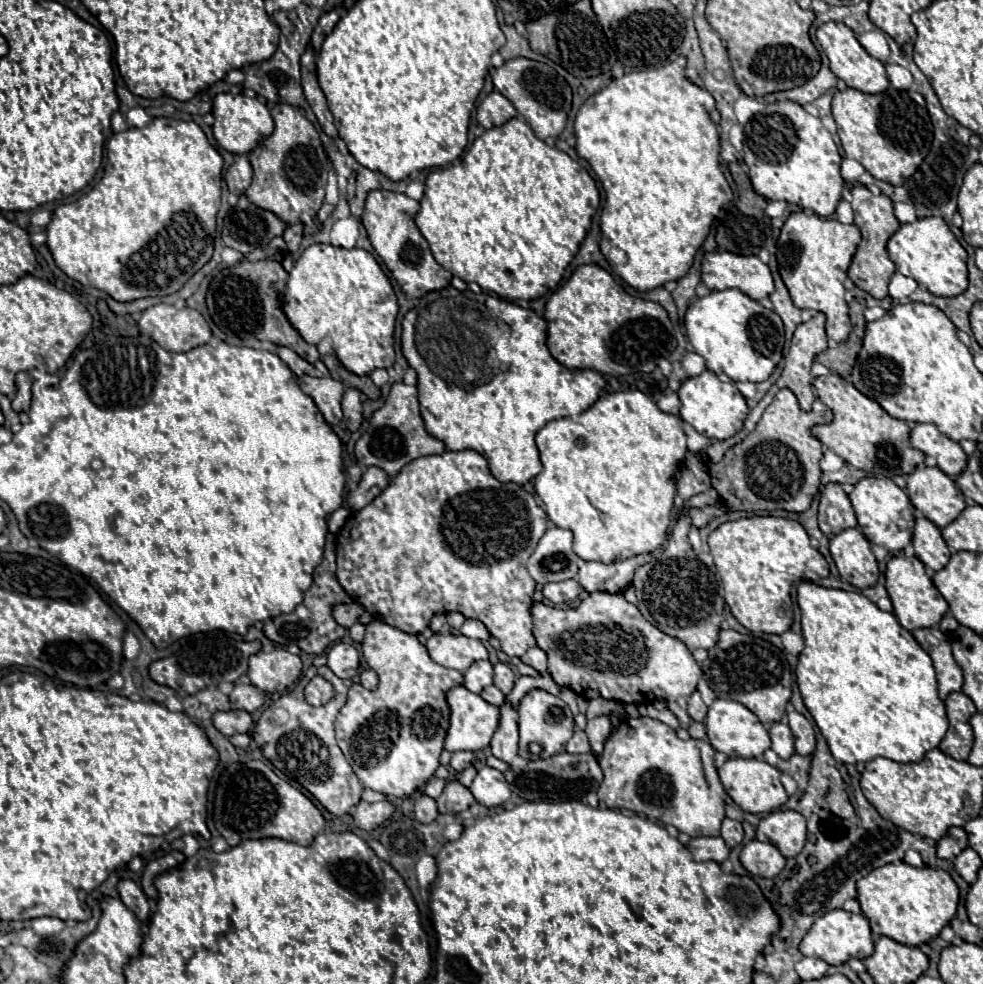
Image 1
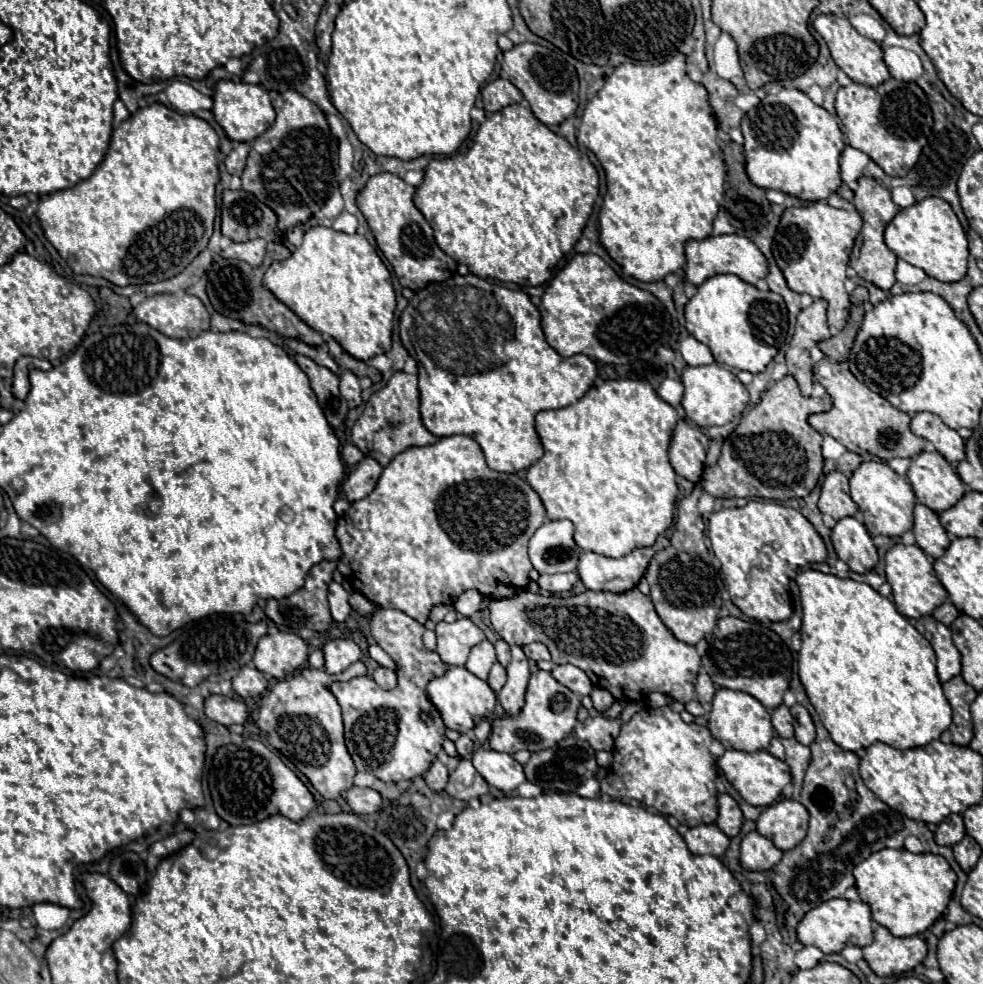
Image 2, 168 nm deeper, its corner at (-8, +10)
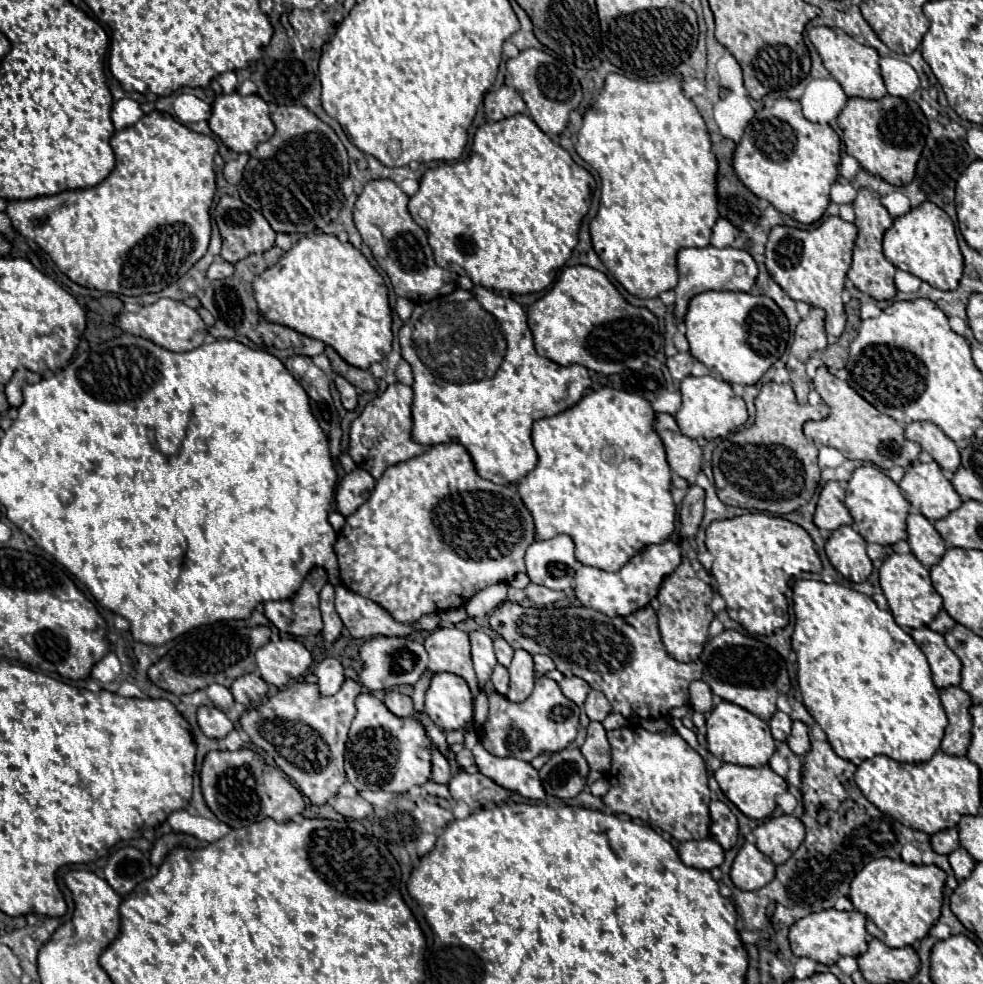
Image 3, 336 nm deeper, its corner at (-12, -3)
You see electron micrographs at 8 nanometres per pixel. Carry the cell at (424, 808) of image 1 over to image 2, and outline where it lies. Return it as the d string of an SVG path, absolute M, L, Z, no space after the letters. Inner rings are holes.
M435 760L433 762L433 766L423 774L423 778L425 778L425 782L427 782L427 786L433 790L433 792L443 792L445 790L445 784L447 784L447 778L449 778L449 772L447 772L447 768L439 762L439 760Z

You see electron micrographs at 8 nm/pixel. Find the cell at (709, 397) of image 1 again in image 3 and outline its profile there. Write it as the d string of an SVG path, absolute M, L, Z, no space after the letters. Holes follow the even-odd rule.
M705 375L705 377L685 377L681 381L681 397L683 397L683 405L677 411L675 419L677 425L681 429L683 435L699 439L715 439L715 437L727 437L731 431L735 431L737 427L745 425L747 421L747 407L745 401L741 397L737 397L731 389L731 385L719 377L713 375Z

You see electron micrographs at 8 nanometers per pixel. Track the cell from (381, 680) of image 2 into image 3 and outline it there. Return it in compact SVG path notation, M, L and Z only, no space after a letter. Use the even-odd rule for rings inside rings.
M397 689L387 691L387 693L385 693L383 703L385 703L385 705L387 705L387 709L389 709L393 715L397 715L397 717L411 717L411 715L415 715L411 697L409 697L407 693L397 691Z

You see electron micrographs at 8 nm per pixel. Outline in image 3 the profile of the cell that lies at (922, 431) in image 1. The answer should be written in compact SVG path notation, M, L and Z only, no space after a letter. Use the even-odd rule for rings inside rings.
M915 421L905 427L905 437L919 443L943 471L955 471L961 465L957 445L931 421Z

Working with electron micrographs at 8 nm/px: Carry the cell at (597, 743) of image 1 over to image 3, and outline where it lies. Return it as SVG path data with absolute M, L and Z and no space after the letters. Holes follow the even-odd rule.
M595 689L589 691L583 709L585 709L585 713L591 721L603 721L611 713L611 705L609 705L607 697L601 691L595 691Z

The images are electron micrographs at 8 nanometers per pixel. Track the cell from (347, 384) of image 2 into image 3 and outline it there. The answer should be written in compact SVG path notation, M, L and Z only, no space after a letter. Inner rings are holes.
M335 375L335 387L337 387L337 391L341 393L341 403L343 403L343 407L345 407L347 411L355 409L355 405L357 405L357 389L355 389L349 381L345 381L341 375Z

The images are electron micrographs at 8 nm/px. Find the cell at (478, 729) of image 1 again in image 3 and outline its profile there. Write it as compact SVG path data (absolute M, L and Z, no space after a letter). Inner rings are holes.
M433 673L425 691L425 713L443 731L461 731L473 719L473 695L467 683L453 673Z

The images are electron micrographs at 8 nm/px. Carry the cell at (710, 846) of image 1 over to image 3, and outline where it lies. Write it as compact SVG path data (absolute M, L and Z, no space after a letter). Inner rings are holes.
M713 839L703 841L685 841L679 845L679 857L685 865L697 869L713 869L723 863L723 849Z

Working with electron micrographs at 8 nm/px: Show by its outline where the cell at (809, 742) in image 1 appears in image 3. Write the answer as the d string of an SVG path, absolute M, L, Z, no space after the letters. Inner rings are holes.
M793 721L793 729L791 729L791 735L787 737L787 745L795 755L805 755L811 749L809 729L803 721Z

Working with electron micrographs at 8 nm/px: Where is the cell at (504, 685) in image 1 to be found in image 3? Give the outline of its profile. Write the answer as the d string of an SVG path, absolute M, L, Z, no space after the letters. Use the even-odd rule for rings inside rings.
M497 637L497 639L493 641L493 647L495 647L497 661L507 667L507 665L511 663L511 657L513 657L513 647L511 647L503 637Z

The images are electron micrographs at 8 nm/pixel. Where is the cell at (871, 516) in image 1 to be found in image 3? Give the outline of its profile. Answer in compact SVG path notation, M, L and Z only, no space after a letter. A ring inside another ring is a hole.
M861 465L853 471L851 479L847 481L845 489L845 507L849 509L859 535L867 543L879 545L893 545L907 537L905 519L909 513L909 501L903 497L897 483L893 483L879 467L875 465Z

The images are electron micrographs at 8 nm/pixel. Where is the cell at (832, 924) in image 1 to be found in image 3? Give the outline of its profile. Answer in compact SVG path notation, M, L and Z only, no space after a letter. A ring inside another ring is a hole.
M825 909L821 913L809 913L807 917L795 921L789 929L789 943L791 943L791 951L797 957L809 957L823 965L835 965L839 961L839 955L841 957L863 955L867 951L865 935L867 935L865 917L861 913Z

